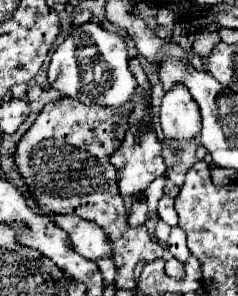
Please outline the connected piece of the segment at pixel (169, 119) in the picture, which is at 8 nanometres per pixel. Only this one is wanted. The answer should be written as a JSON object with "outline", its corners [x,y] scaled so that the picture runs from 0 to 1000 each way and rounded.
{"outline":[[[761,284],[693,311],[676,338],[668,405],[676,405],[685,453],[702,466],[794,473],[794,466],[819,466],[845,439],[836,358],[803,331],[794,304],[777,304],[777,291]]]}

